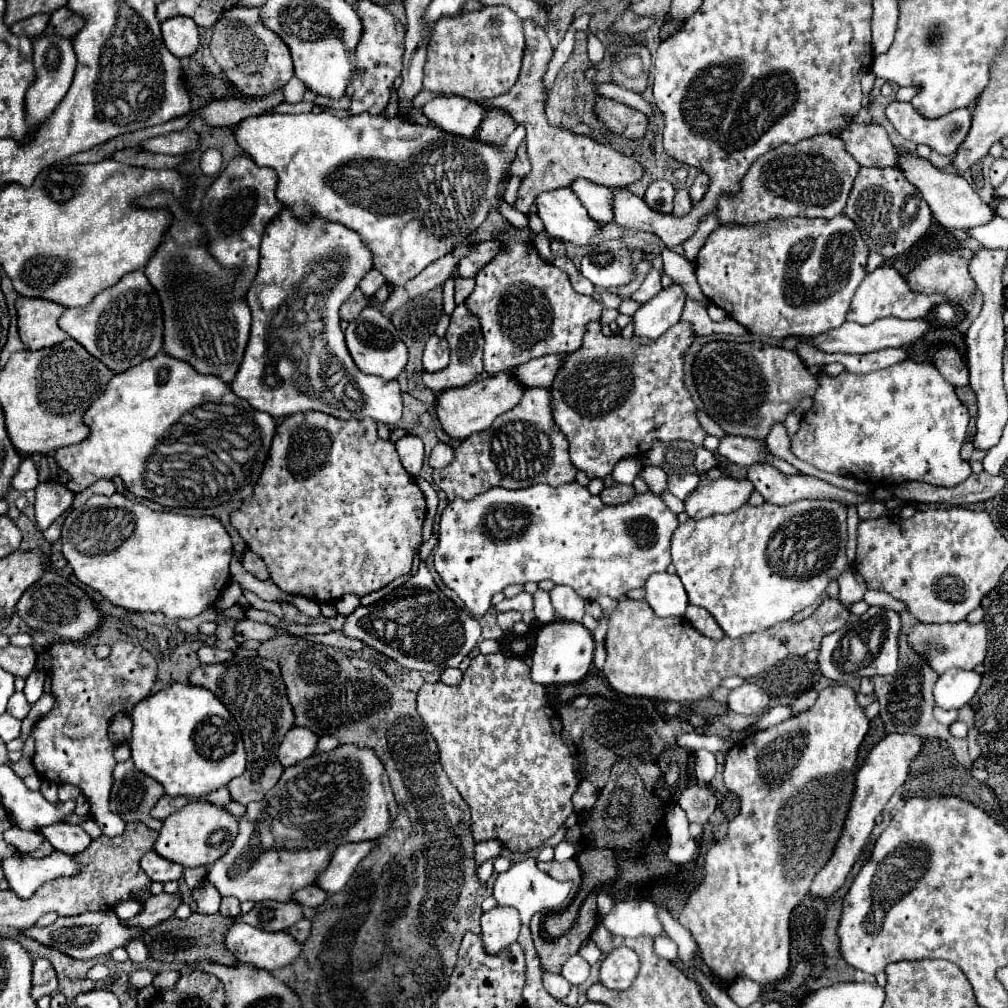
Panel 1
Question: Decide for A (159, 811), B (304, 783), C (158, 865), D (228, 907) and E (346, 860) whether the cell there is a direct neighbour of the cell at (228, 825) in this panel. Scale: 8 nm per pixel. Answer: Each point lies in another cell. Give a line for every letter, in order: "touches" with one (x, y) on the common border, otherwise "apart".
A: touches (177, 810)
B: touches (228, 847)
C: touches (168, 859)
D: apart
E: apart

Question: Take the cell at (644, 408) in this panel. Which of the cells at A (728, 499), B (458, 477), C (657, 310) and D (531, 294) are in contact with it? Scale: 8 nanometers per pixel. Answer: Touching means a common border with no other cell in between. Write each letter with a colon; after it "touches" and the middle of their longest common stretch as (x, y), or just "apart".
A: apart
B: touches (561, 431)
C: touches (660, 335)
D: touches (583, 337)

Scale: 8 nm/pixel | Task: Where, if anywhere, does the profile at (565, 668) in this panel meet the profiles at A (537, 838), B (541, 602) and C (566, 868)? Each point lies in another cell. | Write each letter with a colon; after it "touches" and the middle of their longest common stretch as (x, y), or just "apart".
A: touches (535, 680)
B: touches (548, 623)
C: apart

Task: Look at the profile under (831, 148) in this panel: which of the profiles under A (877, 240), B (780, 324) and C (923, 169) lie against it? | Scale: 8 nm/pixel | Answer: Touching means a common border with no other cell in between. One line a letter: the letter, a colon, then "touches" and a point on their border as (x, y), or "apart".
A: touches (850, 189)
B: touches (780, 219)
C: apart

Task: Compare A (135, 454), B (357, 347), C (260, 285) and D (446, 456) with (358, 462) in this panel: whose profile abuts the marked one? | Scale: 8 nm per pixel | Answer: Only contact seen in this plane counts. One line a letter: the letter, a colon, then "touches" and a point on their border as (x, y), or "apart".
A: touches (262, 466)
B: apart
C: touches (332, 415)
D: apart

